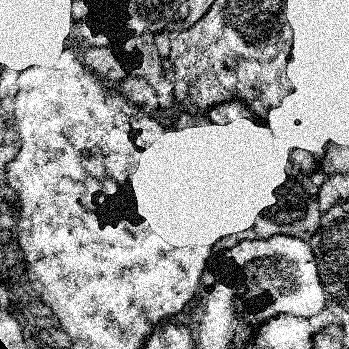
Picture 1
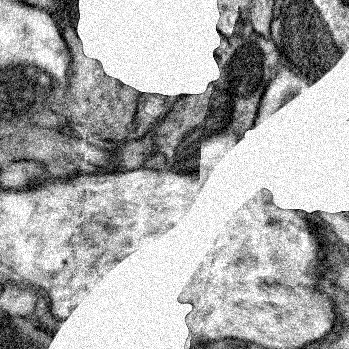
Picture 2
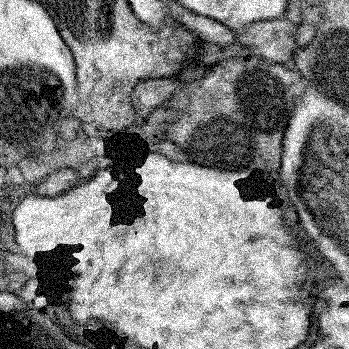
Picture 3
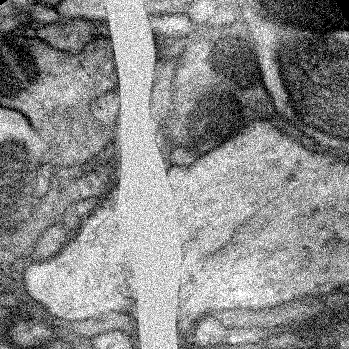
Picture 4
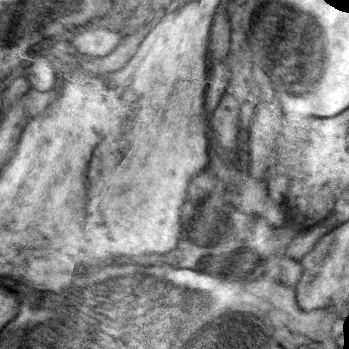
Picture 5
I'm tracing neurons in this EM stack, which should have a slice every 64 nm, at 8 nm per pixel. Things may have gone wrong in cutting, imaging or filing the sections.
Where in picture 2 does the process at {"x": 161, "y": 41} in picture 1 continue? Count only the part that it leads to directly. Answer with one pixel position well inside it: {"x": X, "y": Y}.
{"x": 45, "y": 119}

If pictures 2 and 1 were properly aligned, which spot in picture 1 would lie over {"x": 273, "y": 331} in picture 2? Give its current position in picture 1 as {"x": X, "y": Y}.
{"x": 90, "y": 335}

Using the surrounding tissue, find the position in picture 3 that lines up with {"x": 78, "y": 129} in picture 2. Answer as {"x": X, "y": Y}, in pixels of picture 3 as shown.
{"x": 87, "y": 128}

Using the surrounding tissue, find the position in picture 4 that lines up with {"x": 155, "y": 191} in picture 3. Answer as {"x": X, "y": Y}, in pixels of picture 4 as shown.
{"x": 185, "y": 211}

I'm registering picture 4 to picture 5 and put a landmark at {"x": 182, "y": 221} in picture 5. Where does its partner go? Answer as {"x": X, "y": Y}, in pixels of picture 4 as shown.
{"x": 225, "y": 137}

